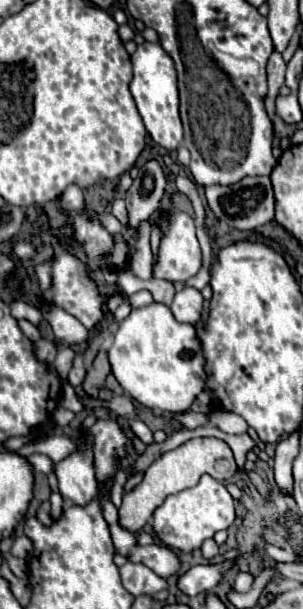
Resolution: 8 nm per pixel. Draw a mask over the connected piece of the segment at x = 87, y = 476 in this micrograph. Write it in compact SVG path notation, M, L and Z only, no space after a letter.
M76 439L80 445L70 457L56 463L60 495L74 505L88 505L96 499L98 483L94 477L90 439Z

